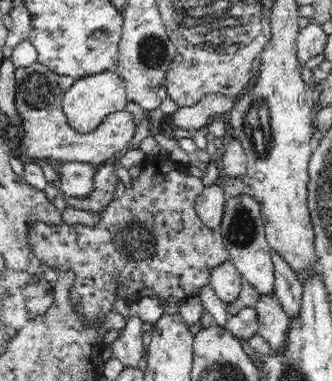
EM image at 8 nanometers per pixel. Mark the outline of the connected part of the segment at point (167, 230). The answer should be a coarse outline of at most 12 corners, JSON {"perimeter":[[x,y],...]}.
{"perimeter":[[153,157],[97,227],[38,222],[27,244],[74,274],[99,329],[127,301],[197,295],[229,260],[204,188]]}

